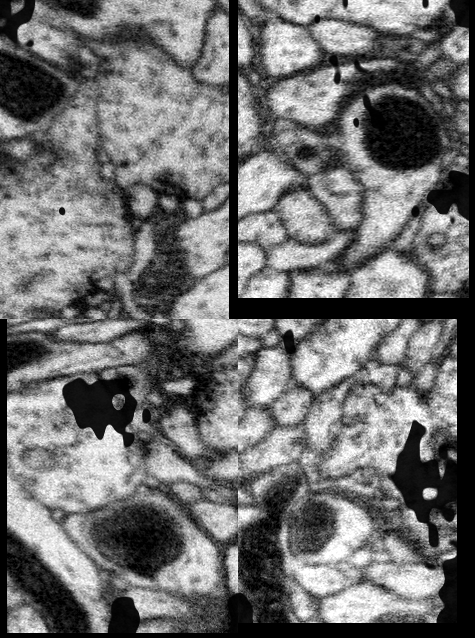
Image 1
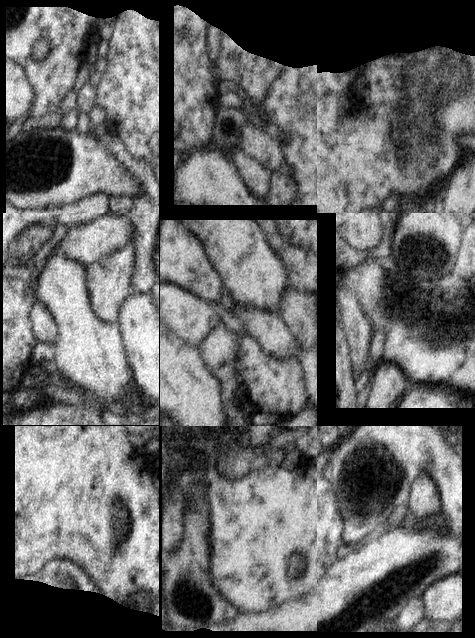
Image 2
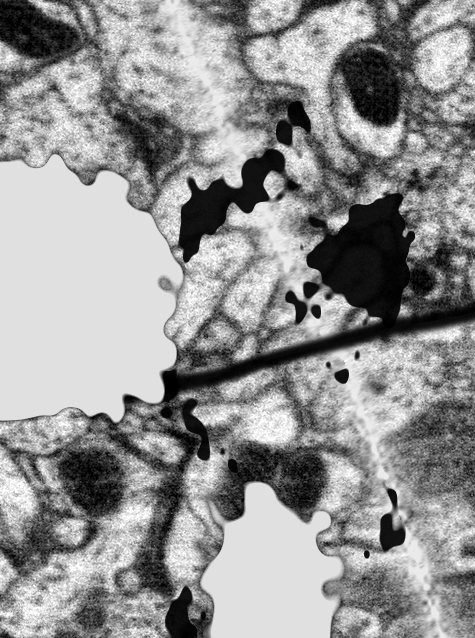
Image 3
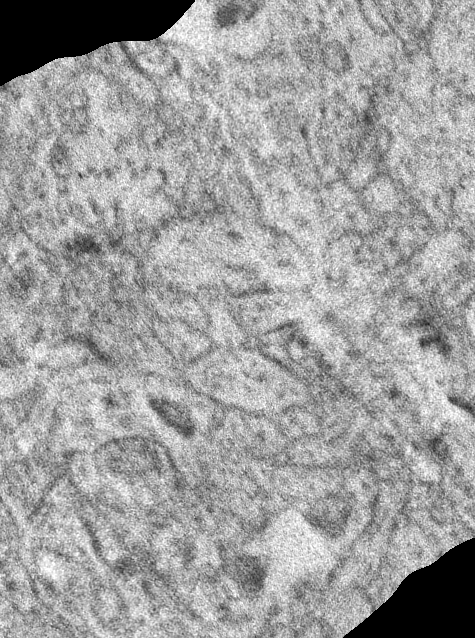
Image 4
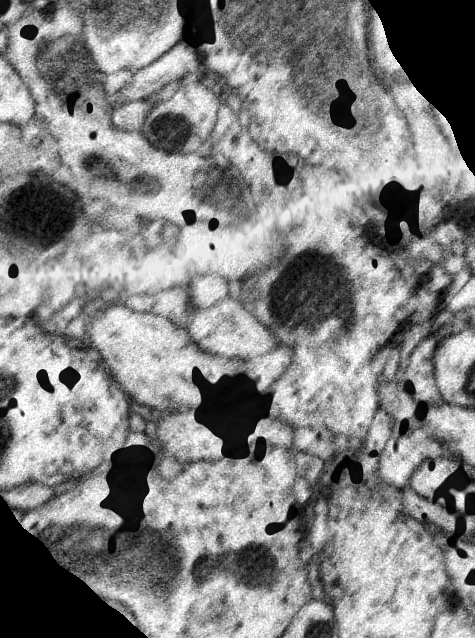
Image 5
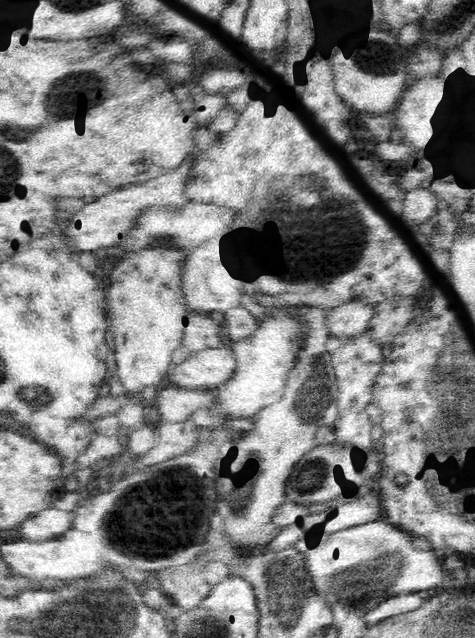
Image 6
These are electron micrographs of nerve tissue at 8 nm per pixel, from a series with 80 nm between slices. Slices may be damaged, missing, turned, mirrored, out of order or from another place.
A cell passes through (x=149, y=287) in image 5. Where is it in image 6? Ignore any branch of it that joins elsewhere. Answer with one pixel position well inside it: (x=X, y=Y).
(x=207, y=369)

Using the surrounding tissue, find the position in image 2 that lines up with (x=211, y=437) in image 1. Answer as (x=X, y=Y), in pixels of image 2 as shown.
(x=296, y=408)

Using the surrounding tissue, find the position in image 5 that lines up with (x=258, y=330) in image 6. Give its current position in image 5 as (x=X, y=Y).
(x=218, y=271)

